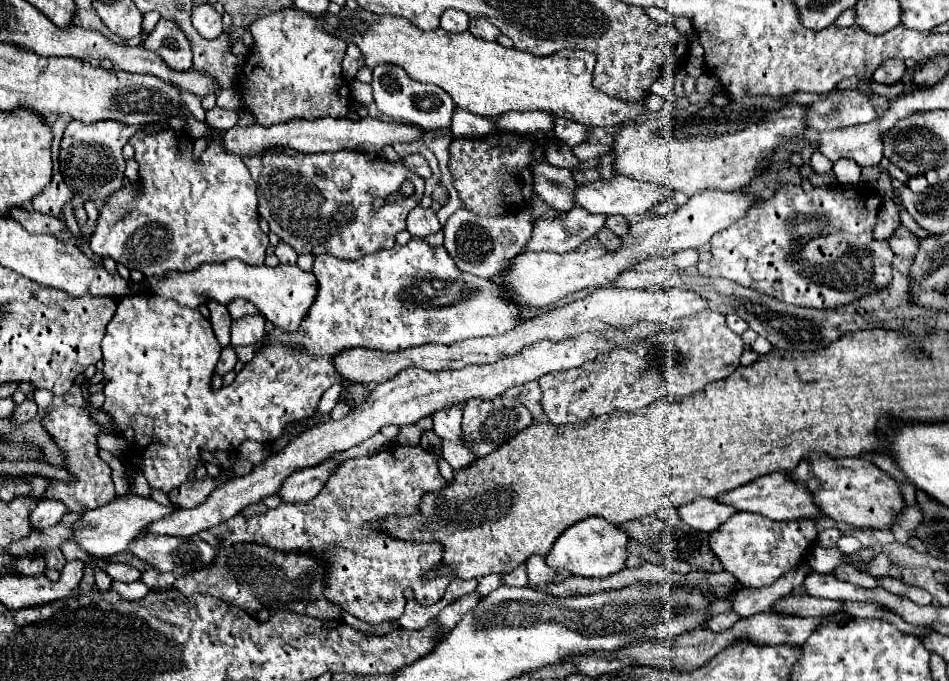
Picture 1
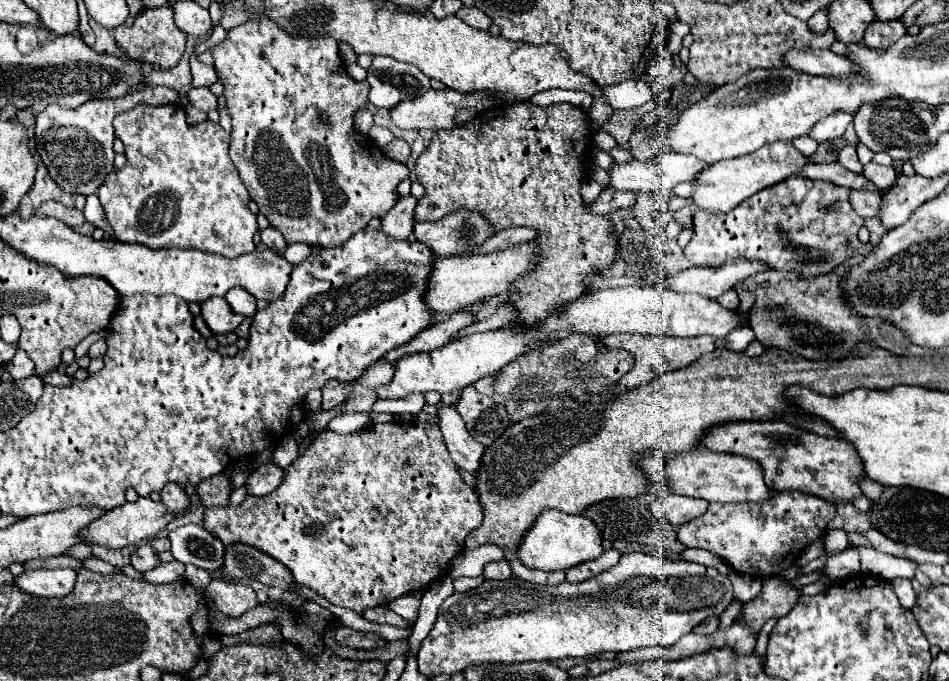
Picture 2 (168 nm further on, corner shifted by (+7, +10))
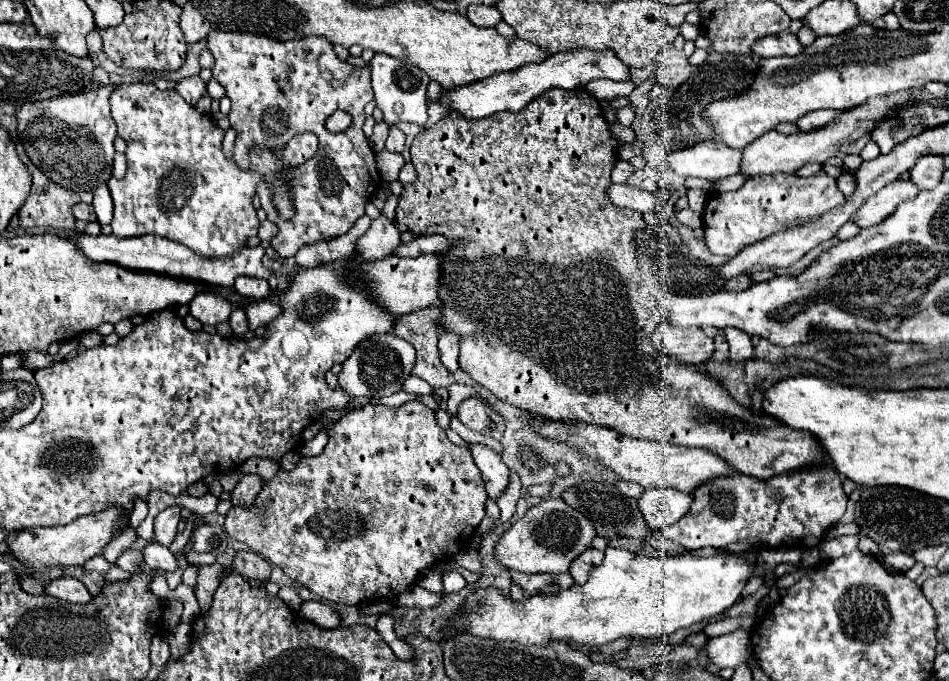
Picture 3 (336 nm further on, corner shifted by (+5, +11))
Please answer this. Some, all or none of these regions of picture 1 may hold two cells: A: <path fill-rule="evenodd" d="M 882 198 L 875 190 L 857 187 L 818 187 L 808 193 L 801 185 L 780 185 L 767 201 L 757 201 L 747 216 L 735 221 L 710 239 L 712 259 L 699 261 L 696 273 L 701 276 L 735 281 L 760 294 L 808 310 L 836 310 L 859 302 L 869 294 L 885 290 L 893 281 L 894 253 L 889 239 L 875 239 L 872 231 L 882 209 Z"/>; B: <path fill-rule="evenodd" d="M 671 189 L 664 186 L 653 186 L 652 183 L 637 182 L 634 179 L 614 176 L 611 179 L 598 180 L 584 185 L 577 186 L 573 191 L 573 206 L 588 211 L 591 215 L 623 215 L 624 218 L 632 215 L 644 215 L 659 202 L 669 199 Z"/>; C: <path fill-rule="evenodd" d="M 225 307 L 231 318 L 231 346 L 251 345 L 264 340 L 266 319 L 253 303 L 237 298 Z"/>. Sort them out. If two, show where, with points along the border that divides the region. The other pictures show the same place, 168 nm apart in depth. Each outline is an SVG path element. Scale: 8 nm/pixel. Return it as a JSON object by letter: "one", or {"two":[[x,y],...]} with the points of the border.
{"A":"one","B":"one","C":{"two":[[259,312],[245,314],[241,318],[231,320]]}}

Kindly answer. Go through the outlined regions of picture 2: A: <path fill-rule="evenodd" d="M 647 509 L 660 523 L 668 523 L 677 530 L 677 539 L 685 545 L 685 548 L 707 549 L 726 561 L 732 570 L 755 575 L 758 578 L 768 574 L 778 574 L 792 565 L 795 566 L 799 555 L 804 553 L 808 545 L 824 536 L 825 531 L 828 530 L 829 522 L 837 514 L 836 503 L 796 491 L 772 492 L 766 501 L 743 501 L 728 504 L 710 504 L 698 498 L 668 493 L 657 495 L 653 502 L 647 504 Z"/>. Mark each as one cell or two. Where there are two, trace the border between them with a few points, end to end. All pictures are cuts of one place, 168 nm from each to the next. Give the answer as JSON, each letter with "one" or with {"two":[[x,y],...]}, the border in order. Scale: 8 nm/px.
{"A":{"two":[[709,503],[700,515],[687,520],[677,530]]}}

